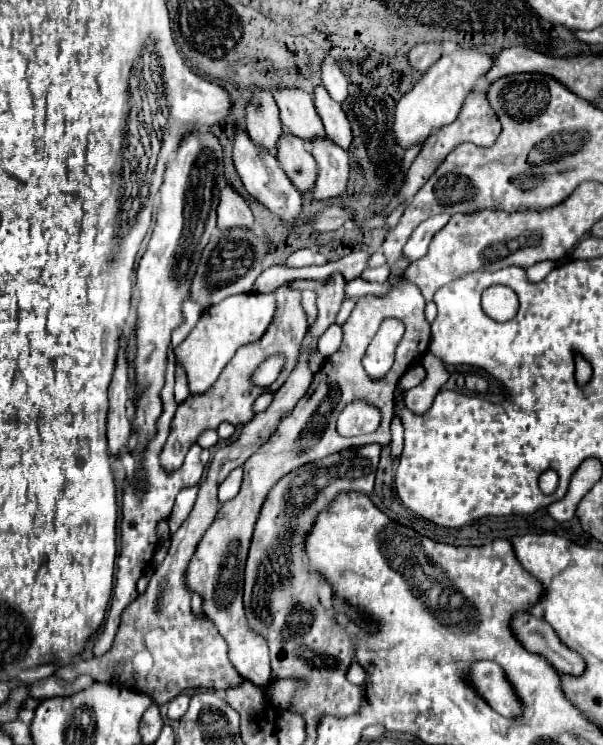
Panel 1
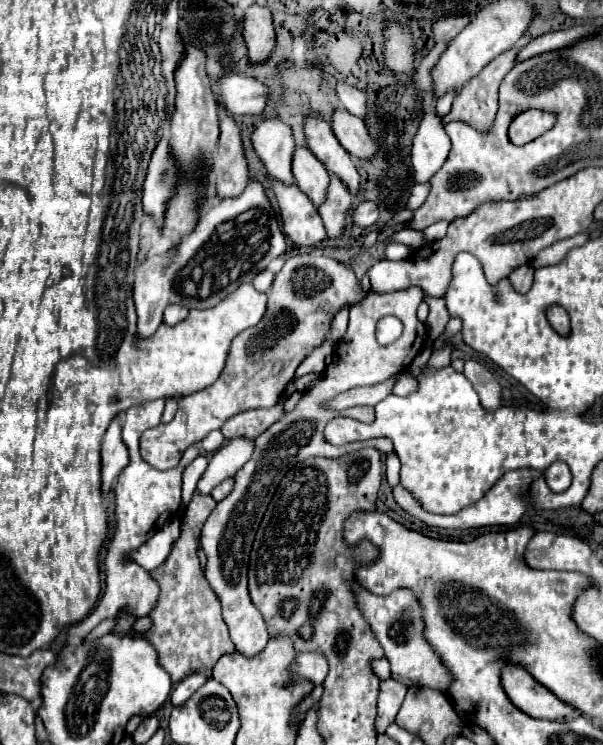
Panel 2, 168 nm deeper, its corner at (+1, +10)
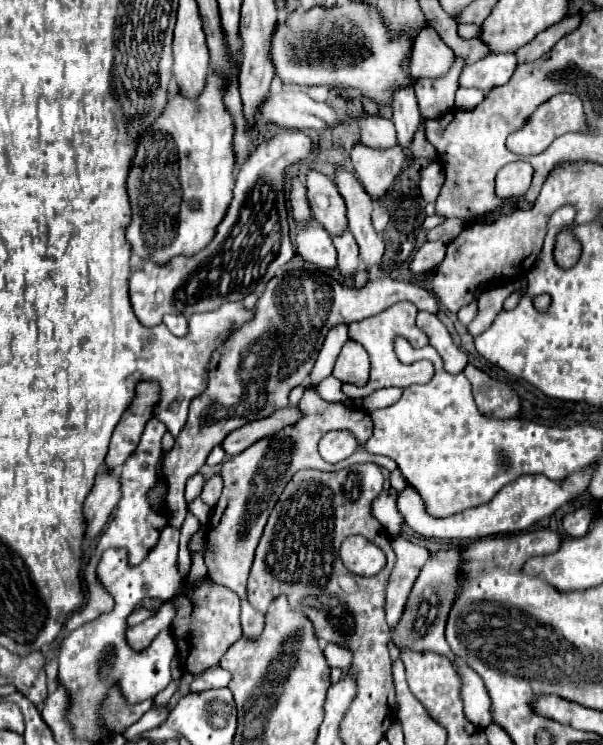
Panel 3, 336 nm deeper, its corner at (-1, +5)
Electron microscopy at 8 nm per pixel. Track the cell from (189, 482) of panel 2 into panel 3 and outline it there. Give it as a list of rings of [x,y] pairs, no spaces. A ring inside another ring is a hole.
[[[200,473],[195,474],[190,480],[188,480],[188,484],[186,484],[186,502],[192,502],[194,498],[200,496],[204,482],[204,476]]]

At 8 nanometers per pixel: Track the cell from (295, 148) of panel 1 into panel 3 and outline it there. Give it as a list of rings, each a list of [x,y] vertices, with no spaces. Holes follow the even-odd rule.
[[[310,170],[306,178],[306,188],[312,216],[322,224],[322,228],[330,236],[344,234],[348,230],[348,218],[344,198],[336,190],[336,184],[324,174]]]

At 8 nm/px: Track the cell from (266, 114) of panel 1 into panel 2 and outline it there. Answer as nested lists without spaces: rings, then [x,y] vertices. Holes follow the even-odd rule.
[[[266,117],[260,123],[256,123],[252,131],[252,145],[262,163],[266,165],[266,171],[280,179],[282,183],[292,183],[292,153],[294,153],[294,133],[292,127],[286,125],[278,117]]]

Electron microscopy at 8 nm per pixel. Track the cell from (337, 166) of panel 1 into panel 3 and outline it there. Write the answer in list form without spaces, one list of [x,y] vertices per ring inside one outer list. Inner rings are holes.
[[[350,232],[334,236],[334,246],[338,250],[338,268],[344,278],[352,278],[358,272],[358,244]]]

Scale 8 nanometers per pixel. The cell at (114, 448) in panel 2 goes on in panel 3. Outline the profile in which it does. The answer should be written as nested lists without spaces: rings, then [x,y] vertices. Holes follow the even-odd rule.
[[[98,472],[92,492],[84,502],[86,538],[96,538],[104,530],[114,506],[120,500],[120,482],[114,472]]]

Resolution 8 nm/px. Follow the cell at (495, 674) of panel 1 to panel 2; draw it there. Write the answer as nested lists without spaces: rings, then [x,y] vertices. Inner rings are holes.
[[[514,663],[504,665],[500,677],[502,677],[502,687],[508,699],[530,717],[560,719],[568,715],[568,711],[572,711],[546,687],[536,683],[532,675],[520,665],[514,665]]]

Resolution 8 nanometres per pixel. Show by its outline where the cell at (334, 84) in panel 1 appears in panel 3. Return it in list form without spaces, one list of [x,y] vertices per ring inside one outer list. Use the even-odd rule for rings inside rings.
[[[364,116],[358,120],[362,132],[362,144],[376,150],[388,150],[396,144],[396,130],[392,120],[380,116]]]

